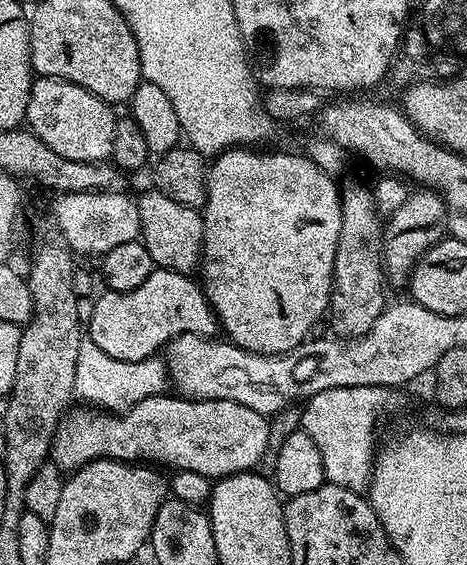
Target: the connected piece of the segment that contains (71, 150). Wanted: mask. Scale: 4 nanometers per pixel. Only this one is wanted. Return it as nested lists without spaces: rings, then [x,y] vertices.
[[[40,76],[32,83],[26,127],[37,138],[41,138],[49,150],[57,150],[61,158],[73,158],[81,162],[107,160],[113,150],[116,119],[117,112],[112,105],[73,82]]]

